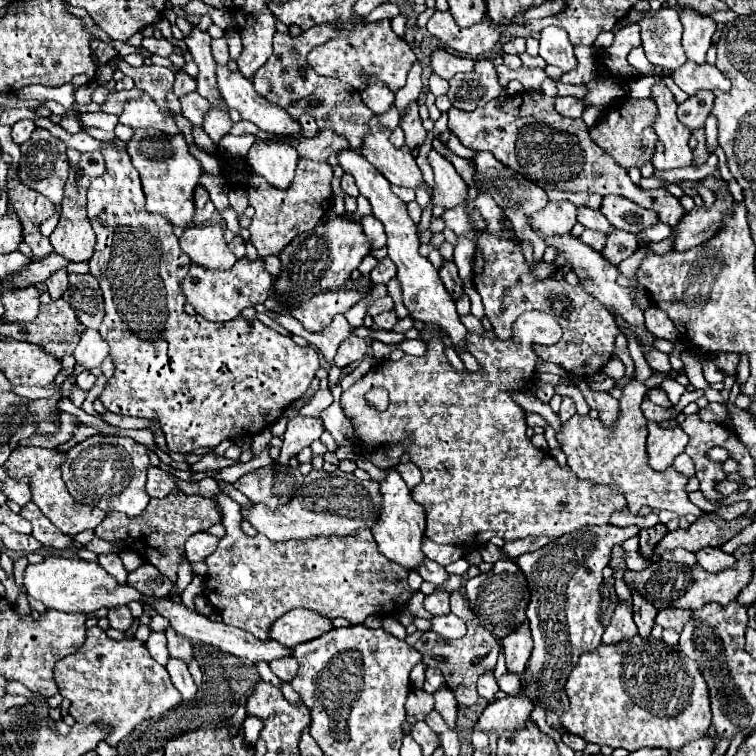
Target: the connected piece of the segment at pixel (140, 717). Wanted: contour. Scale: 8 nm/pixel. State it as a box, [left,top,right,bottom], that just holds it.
[54,627,182,747]

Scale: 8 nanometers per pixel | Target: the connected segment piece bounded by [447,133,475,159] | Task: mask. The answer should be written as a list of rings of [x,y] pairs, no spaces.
[[[450,133],[450,139],[447,146],[454,154],[462,158],[472,159],[475,155],[473,150],[466,148],[461,144],[453,133]]]

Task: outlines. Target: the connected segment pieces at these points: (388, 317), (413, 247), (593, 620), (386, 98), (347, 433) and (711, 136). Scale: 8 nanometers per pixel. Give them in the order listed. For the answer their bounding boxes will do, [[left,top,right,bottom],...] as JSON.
[[374,311,396,331],[336,149,468,353],[516,525,640,733],[360,81,394,115],[320,384,354,445],[704,115,718,153]]

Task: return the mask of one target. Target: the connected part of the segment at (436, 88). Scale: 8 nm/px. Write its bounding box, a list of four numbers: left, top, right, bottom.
[428,73,450,97]

